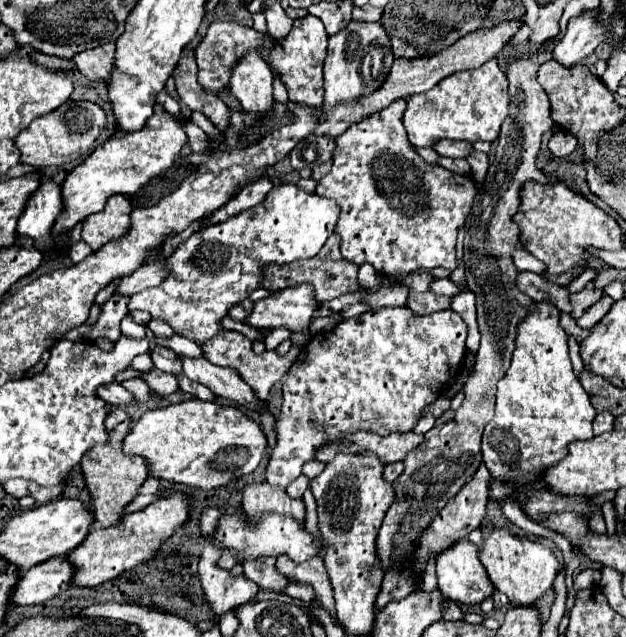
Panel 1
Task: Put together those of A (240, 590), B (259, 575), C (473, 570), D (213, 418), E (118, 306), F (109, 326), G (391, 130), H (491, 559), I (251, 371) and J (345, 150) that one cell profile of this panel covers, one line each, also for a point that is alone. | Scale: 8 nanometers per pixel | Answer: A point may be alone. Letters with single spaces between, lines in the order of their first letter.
A
B
C
D
E F
G J
H
I

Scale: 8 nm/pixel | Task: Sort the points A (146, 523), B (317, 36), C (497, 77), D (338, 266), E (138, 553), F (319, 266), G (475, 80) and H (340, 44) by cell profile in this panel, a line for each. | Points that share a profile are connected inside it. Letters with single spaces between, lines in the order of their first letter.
A E
B
C G
D F
H

